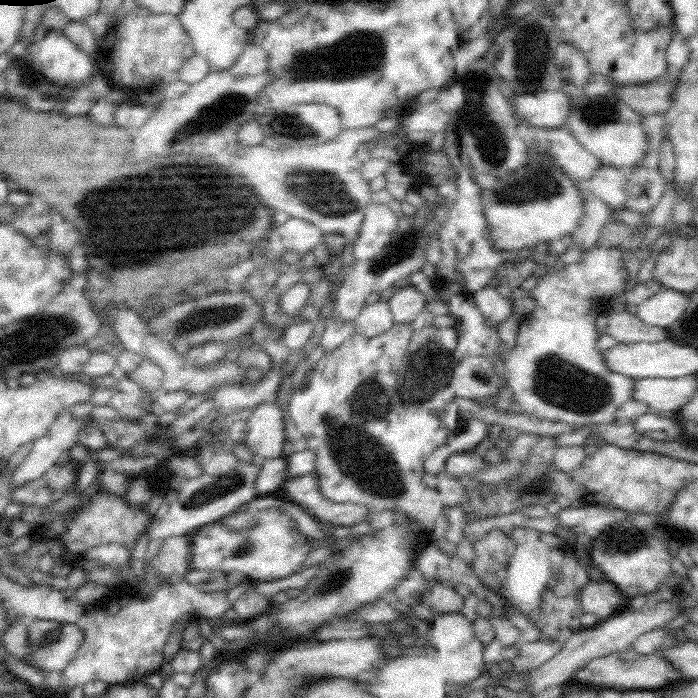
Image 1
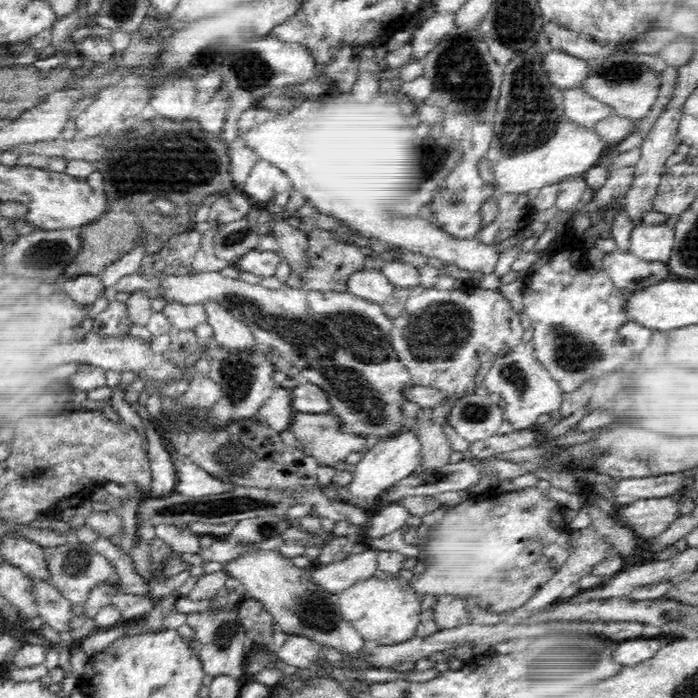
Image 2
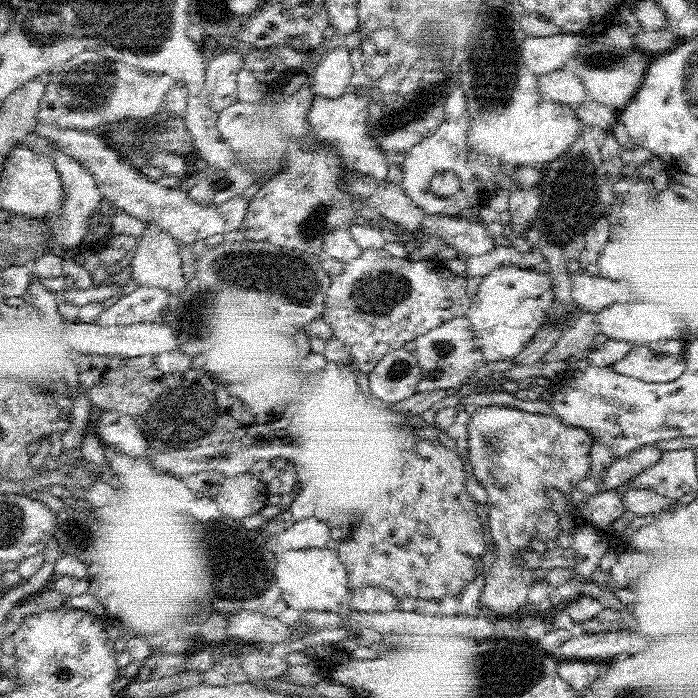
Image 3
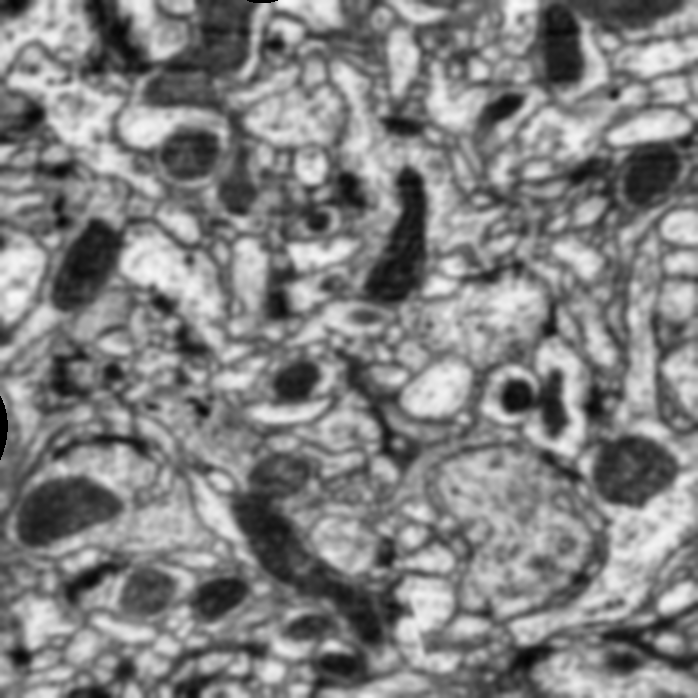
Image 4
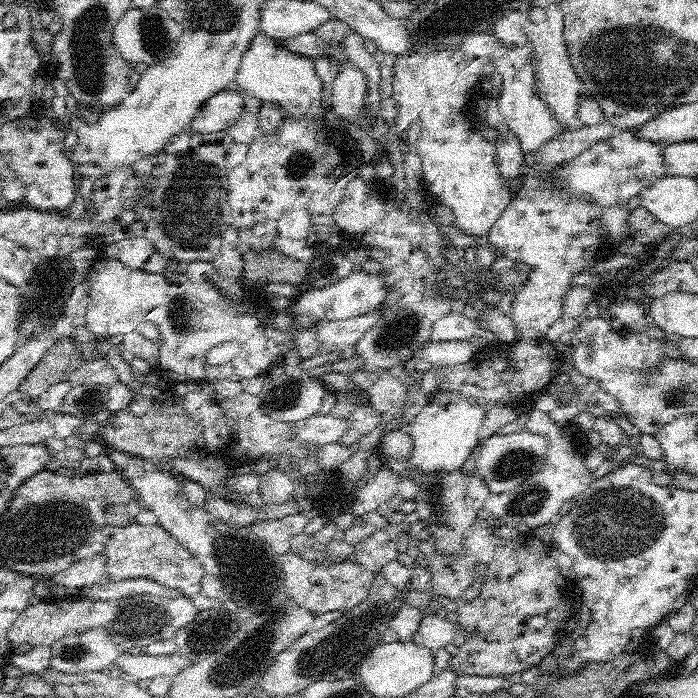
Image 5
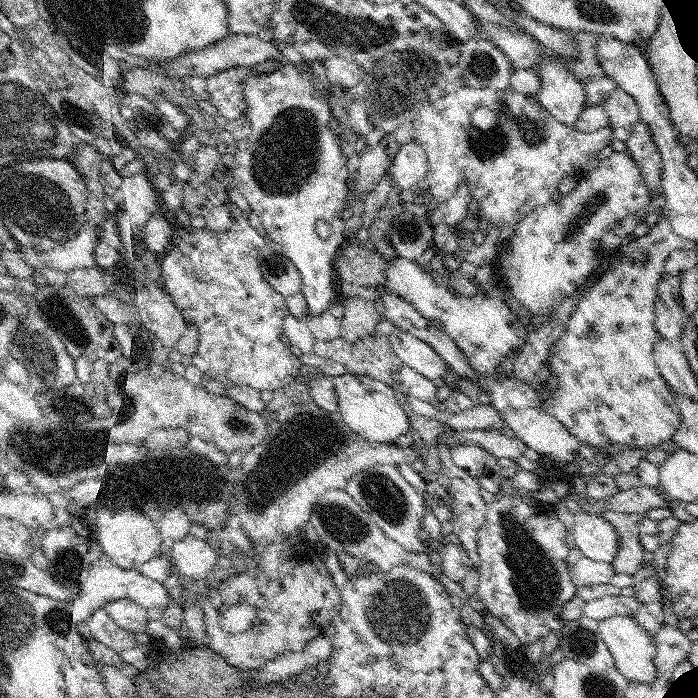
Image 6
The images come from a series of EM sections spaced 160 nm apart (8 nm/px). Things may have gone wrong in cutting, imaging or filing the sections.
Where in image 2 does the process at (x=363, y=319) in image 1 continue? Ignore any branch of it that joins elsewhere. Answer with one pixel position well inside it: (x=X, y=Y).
(x=375, y=288)

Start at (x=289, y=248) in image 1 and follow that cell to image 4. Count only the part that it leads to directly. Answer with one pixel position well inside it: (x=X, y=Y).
(x=310, y=165)

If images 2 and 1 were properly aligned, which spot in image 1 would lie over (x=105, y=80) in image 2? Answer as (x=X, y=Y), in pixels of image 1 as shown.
(x=129, y=132)

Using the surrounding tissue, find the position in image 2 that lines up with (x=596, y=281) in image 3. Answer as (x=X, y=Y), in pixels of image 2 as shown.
(x=640, y=267)

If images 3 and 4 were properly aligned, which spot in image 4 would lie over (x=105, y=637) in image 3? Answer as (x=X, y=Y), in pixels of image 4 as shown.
(x=246, y=677)

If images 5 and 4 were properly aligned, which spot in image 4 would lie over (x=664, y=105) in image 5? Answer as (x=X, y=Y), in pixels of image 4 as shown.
(x=676, y=37)

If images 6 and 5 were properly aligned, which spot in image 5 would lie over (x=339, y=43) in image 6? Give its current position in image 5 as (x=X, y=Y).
(x=122, y=224)

